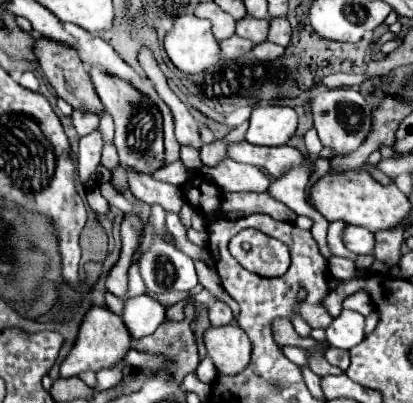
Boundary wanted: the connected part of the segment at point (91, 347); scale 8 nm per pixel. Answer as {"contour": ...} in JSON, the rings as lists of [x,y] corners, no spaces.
{"contour":[[[94,306],[88,310],[88,314],[80,326],[76,346],[72,348],[72,352],[68,354],[68,358],[60,366],[60,376],[72,378],[72,376],[78,376],[80,372],[86,372],[86,370],[116,368],[124,362],[124,354],[128,354],[130,348],[132,348],[132,336],[128,332],[128,328],[124,328],[124,320],[120,320],[120,316],[112,314],[108,308]]]}

